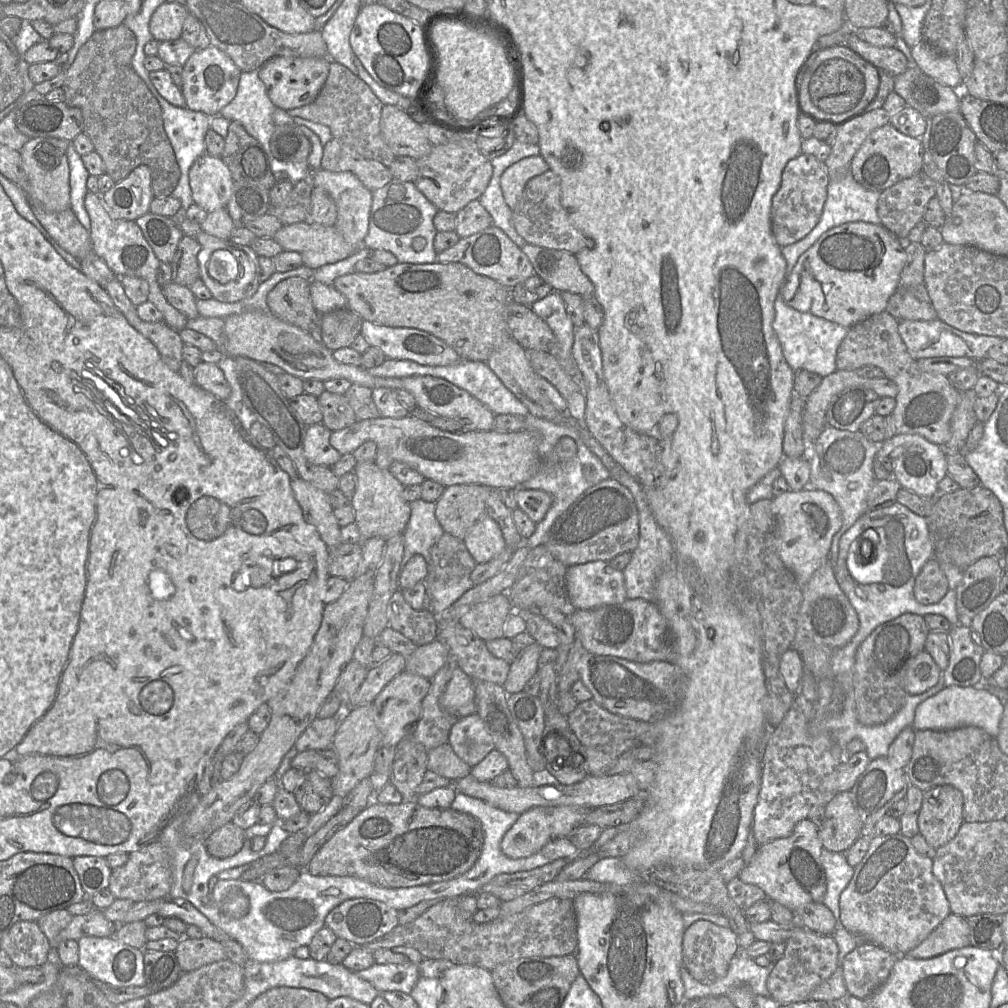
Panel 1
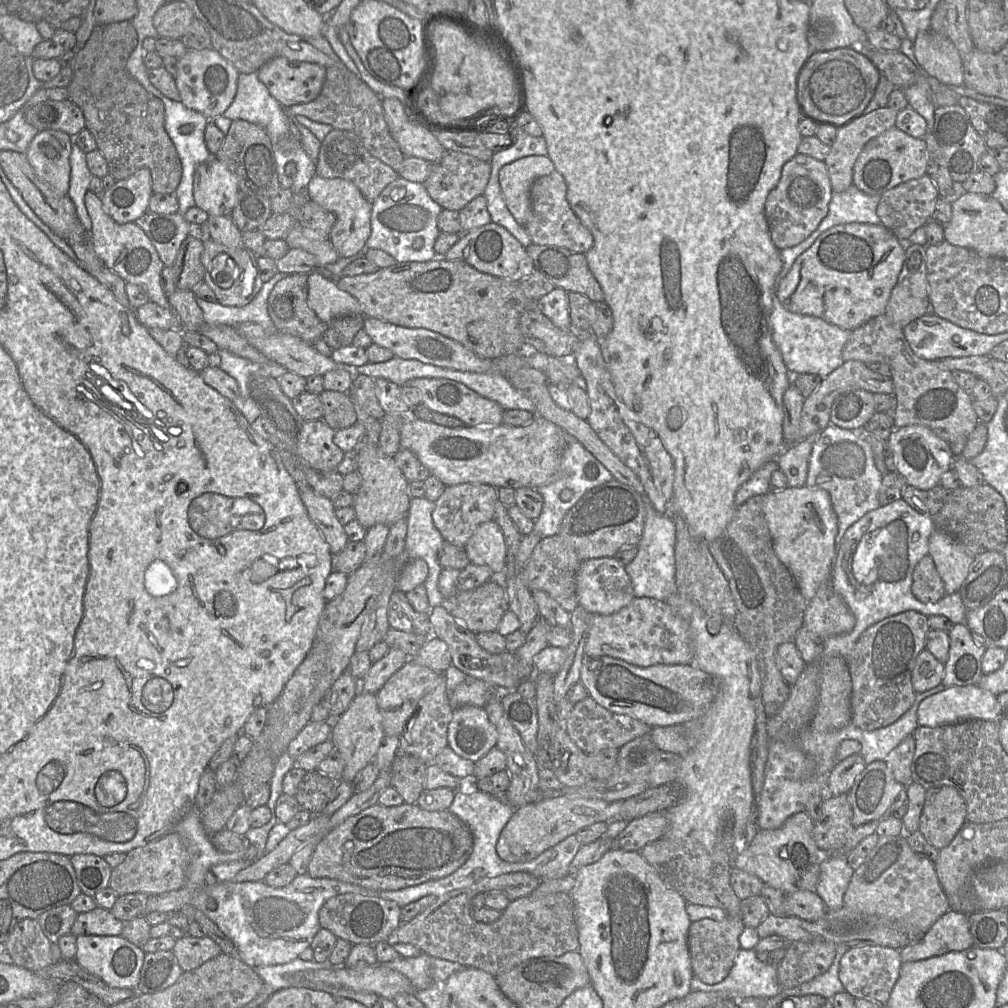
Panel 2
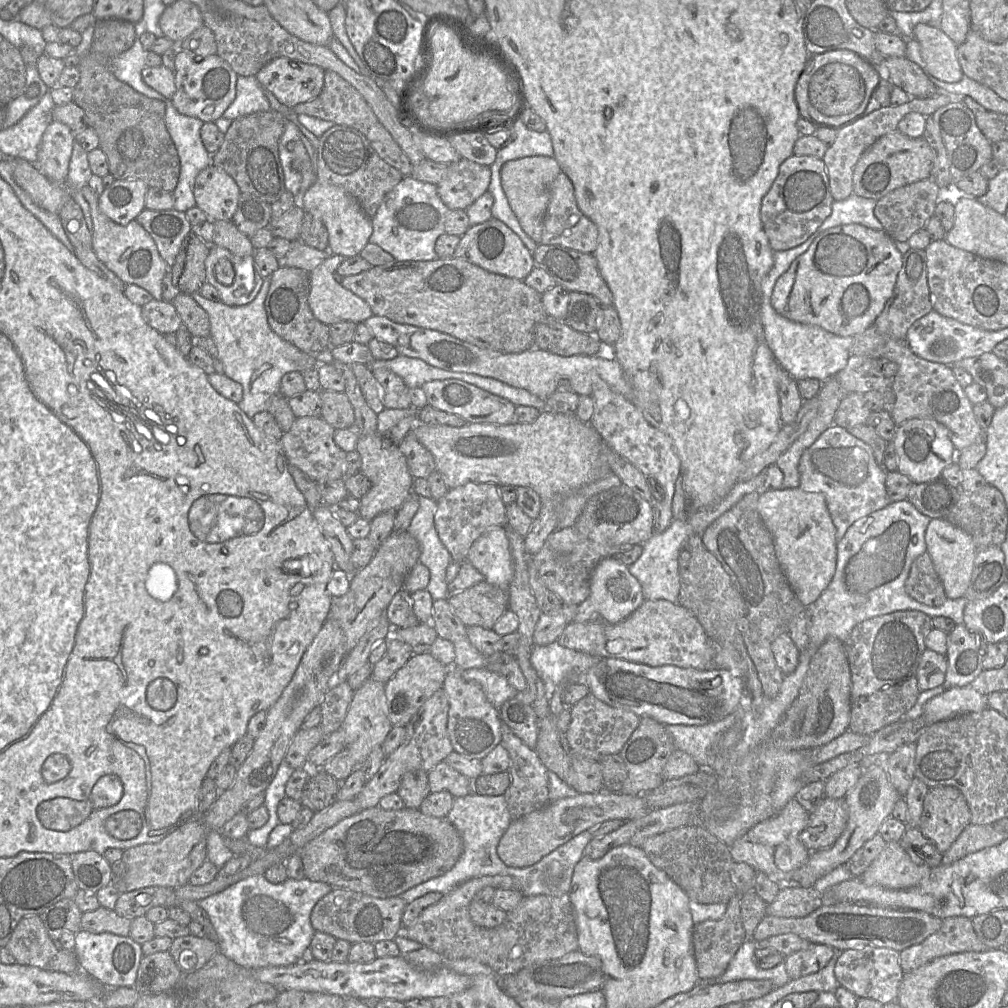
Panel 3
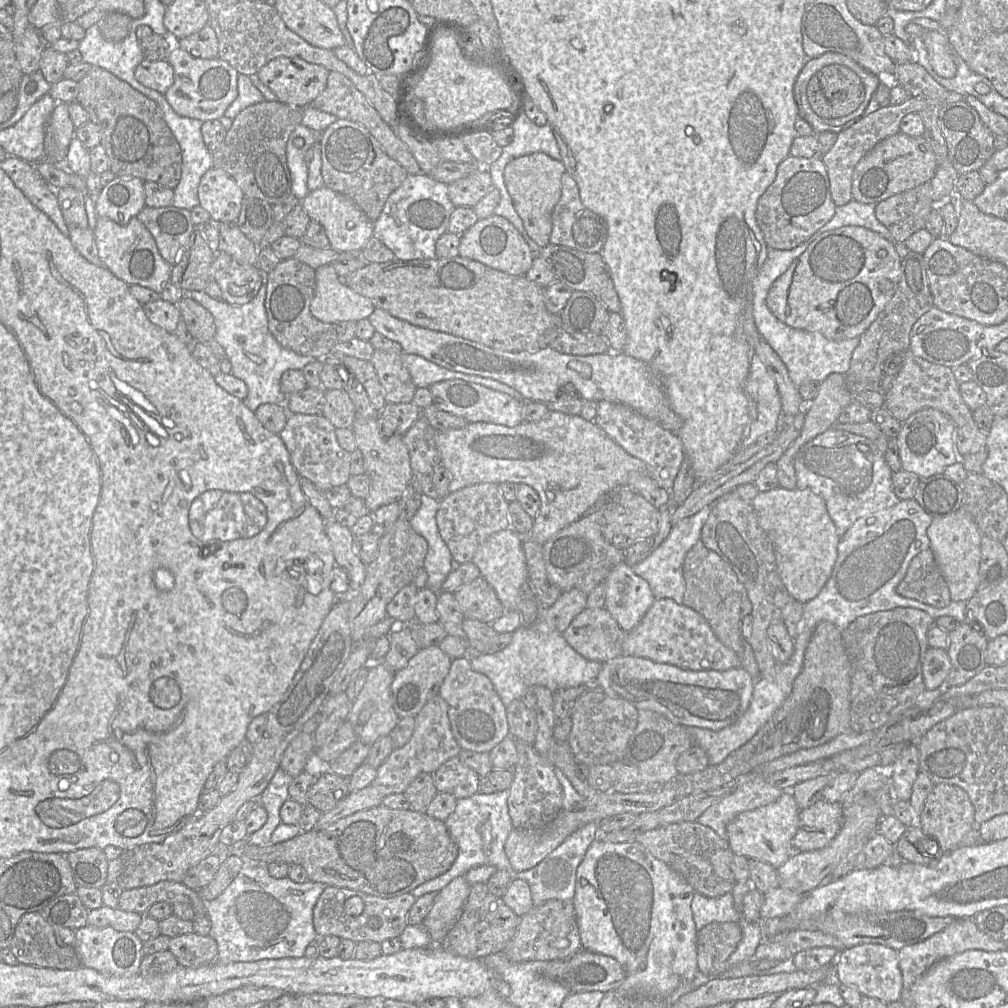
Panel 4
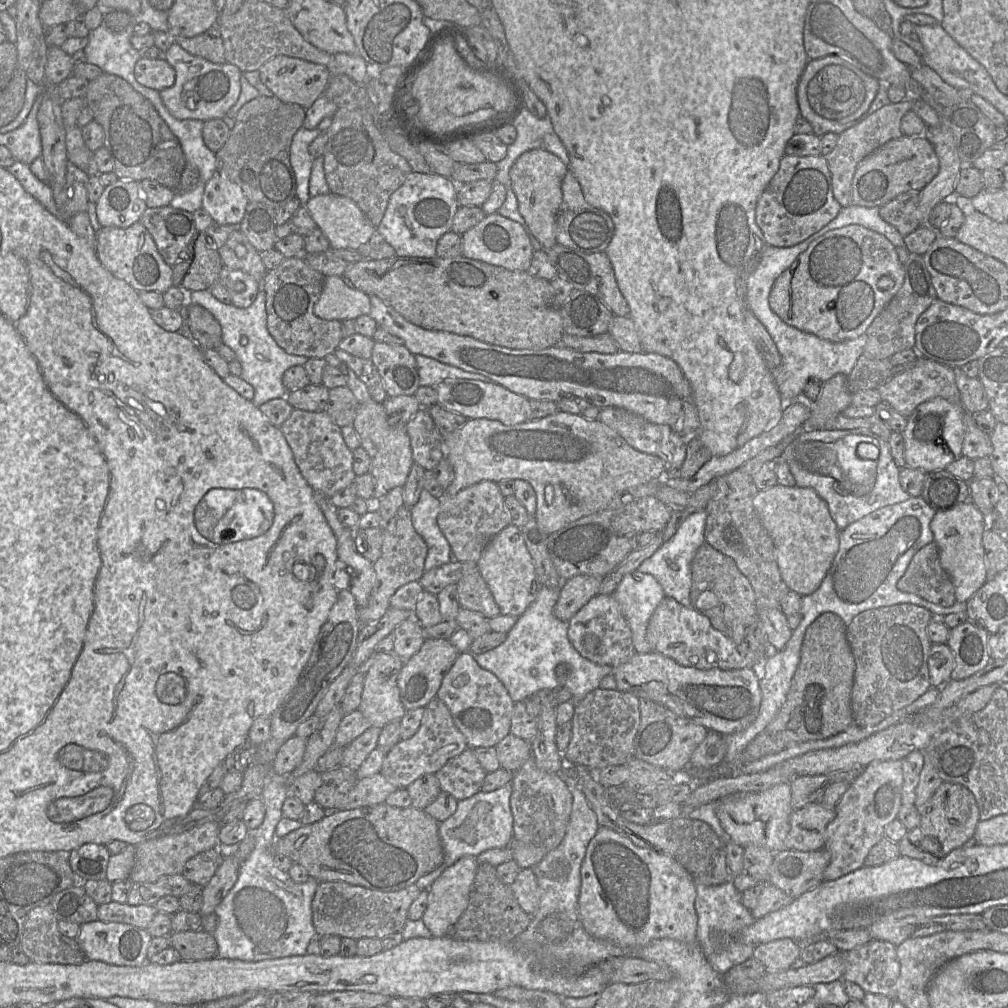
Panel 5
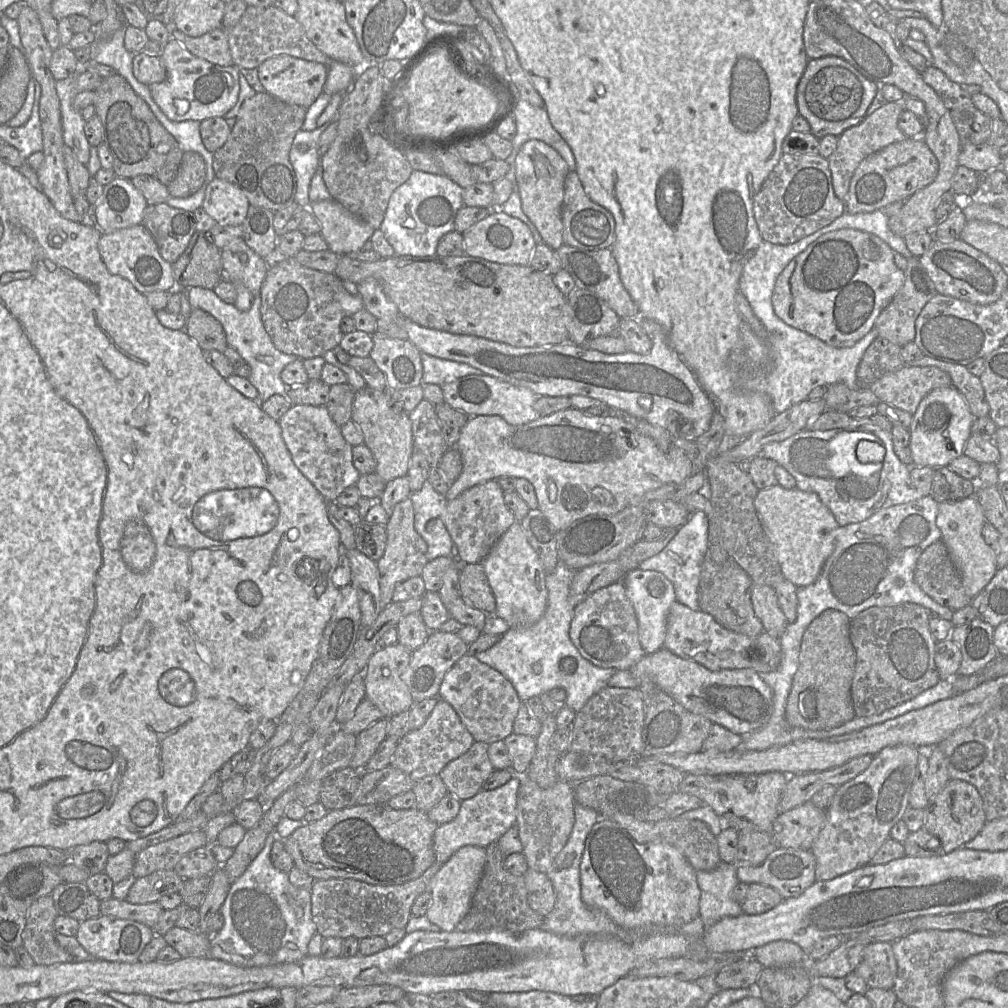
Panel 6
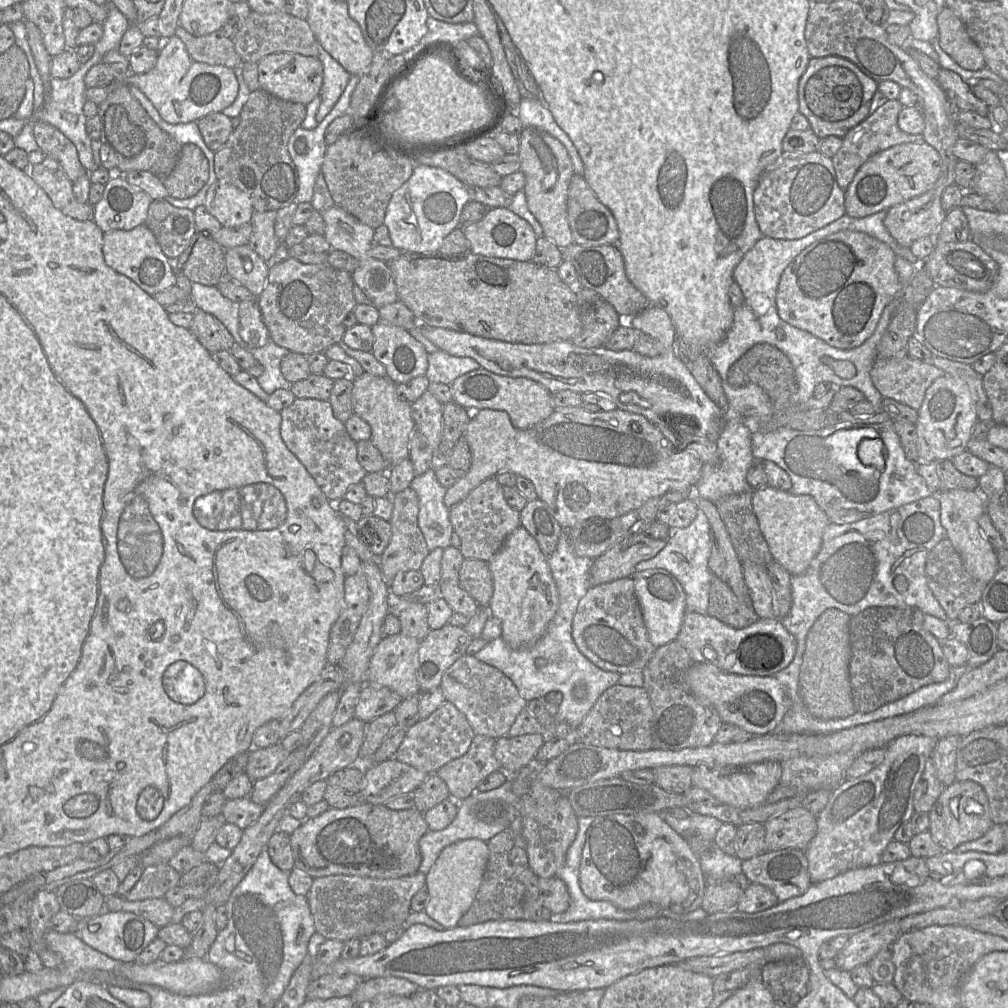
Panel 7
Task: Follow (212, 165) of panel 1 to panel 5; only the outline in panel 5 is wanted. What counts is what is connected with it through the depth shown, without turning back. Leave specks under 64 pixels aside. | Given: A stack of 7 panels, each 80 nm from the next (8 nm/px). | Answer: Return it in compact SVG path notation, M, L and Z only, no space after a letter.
M216 172L206 183L202 208L219 224L236 226L249 203L239 185Z

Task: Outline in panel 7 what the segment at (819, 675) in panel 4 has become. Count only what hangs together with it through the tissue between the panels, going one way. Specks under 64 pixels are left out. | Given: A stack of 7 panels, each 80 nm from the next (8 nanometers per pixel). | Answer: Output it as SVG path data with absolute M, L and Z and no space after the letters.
M830 608L819 616L808 631L799 673L799 694L808 712L816 718L846 718L857 712L849 675L851 618L841 610Z

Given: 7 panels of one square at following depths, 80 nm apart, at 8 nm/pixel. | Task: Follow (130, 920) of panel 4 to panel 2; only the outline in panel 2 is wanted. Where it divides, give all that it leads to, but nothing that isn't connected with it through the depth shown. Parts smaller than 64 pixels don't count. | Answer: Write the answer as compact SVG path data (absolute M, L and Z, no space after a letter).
M96 907L89 912L79 913L72 925L70 934L119 936L125 922L117 919L108 909Z

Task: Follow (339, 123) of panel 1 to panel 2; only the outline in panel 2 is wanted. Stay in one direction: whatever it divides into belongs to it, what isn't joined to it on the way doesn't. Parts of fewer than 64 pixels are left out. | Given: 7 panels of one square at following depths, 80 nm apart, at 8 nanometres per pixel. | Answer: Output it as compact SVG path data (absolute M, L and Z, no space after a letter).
M331 66L326 68L325 82L316 99L308 103L295 104L285 109L289 117L302 115L315 122L329 124L334 129L353 132L371 155L398 173L405 155L389 132L384 119L382 100L383 98L372 91L359 75L353 74L347 67Z

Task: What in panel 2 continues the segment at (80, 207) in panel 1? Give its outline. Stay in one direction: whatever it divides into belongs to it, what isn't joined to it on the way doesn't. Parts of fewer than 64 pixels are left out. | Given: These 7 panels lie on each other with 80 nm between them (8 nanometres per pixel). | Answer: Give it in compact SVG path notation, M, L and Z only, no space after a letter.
M73 137L73 145L70 154L70 184L69 184L68 196L75 205L78 219L80 220L80 222L87 231L92 230L92 222L86 209L85 194L89 190L89 184L92 177L93 174L89 171L87 166L86 154L79 148L78 145L74 143L74 137Z

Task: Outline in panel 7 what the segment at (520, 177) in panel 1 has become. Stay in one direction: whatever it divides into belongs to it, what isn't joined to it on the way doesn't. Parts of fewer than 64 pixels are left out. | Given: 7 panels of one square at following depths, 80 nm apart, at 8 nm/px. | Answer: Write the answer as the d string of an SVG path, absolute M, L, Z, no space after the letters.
M534 127L522 130L518 156L525 176L523 191L529 211L540 223L544 236L560 249L573 244L567 218L567 197L573 165L563 144L549 133Z

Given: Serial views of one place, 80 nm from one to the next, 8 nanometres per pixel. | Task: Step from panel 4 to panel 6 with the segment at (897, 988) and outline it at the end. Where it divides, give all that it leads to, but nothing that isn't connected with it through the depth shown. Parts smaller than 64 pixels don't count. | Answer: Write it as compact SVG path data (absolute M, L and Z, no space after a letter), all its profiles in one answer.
M875 942L865 946L862 960L855 974L864 979L869 988L893 989L897 961L891 942Z

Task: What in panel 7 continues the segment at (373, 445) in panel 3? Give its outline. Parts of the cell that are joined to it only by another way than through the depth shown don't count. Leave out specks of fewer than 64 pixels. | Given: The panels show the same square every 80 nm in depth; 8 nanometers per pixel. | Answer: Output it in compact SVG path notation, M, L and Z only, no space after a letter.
M364 372L353 378L352 408L355 415L371 427L370 441L380 451L389 467L409 458L410 439L416 430L411 415L411 403L397 392L397 384L387 376L378 377Z

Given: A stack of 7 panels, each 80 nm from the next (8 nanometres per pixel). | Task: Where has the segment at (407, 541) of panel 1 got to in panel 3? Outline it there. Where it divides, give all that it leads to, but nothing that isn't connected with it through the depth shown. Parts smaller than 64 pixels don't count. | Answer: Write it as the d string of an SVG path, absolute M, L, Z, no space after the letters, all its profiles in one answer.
M418 496L419 508L407 529L420 545L419 561L428 568L430 579L426 590L433 600L447 599L449 595L446 570L453 561L441 542L434 525L437 501Z

